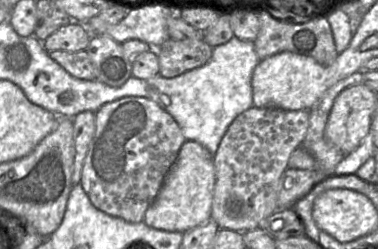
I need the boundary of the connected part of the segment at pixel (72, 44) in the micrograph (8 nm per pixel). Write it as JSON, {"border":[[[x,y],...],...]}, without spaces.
{"border":[[[71,20],[69,24],[60,27],[43,41],[43,47],[47,52],[82,51],[87,48],[91,37],[92,33],[84,23]]]}

